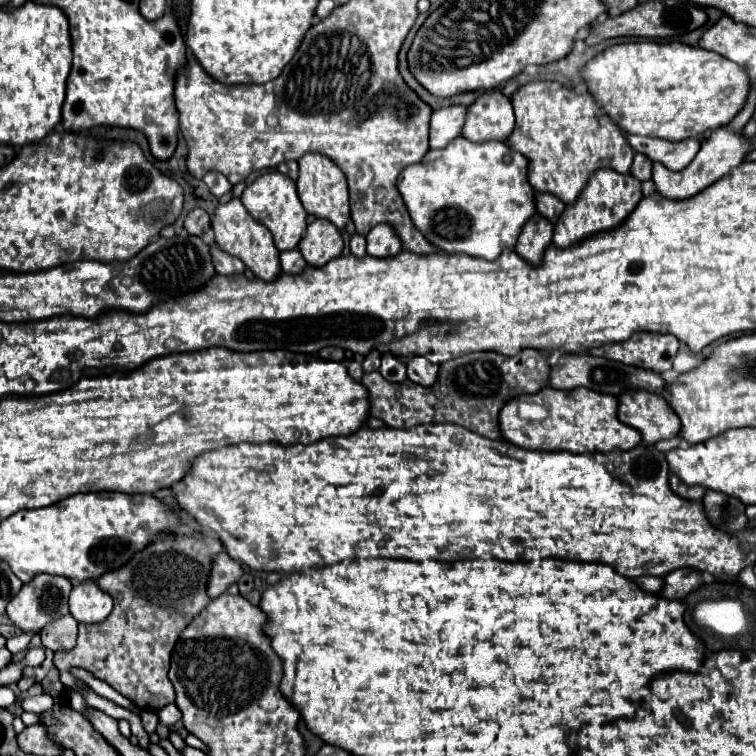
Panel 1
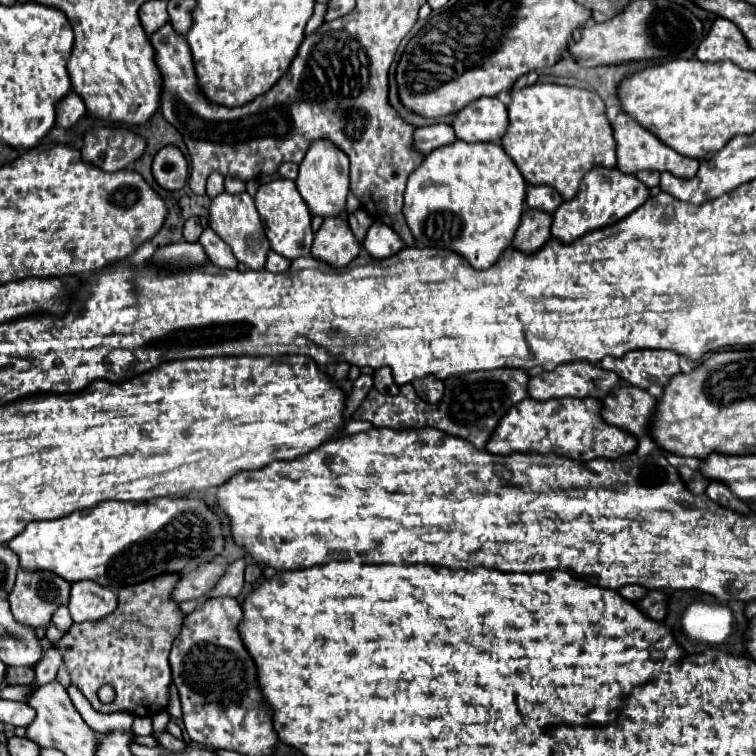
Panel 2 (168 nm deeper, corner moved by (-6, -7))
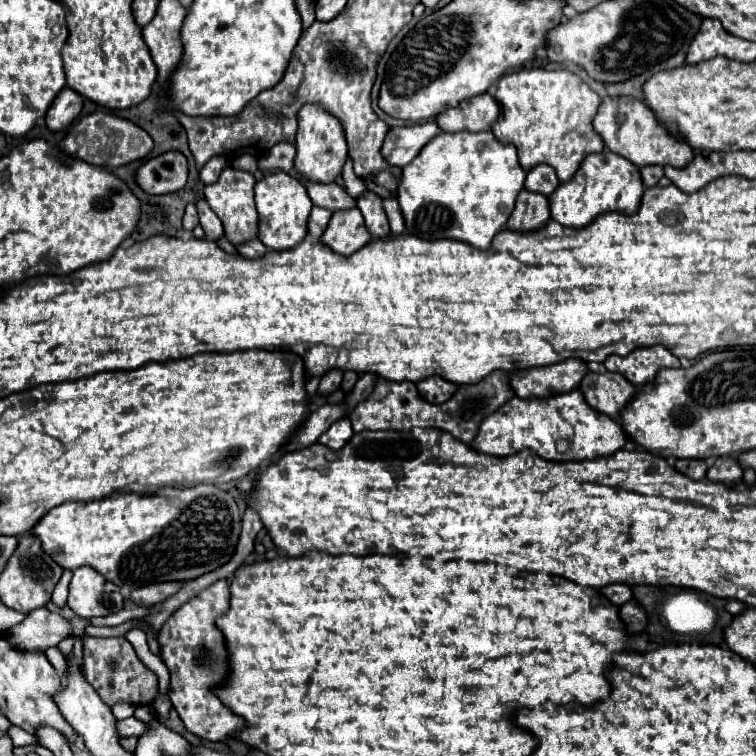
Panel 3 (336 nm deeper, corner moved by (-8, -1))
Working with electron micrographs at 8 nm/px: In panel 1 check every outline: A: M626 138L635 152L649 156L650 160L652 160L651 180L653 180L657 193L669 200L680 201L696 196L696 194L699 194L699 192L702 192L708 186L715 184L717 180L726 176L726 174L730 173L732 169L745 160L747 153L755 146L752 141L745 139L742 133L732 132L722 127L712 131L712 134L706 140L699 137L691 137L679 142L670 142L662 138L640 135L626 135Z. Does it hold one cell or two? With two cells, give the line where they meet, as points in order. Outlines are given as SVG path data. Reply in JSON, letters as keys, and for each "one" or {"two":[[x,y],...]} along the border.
{"A":{"two":[[702,139],[699,149],[682,169],[672,170],[659,161],[653,163]]}}

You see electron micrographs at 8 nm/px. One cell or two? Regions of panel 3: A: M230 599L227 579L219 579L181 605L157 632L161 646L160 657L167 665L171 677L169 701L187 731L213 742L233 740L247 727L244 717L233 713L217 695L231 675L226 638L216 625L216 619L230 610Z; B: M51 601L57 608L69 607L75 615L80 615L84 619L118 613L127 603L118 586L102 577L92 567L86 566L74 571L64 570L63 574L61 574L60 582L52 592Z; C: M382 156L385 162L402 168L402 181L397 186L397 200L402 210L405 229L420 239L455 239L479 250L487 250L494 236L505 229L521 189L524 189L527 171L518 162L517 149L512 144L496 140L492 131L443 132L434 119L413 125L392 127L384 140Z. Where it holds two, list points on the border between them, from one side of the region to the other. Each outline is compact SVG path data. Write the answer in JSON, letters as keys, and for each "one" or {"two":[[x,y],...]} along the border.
{"A":"one","B":{"two":[[73,571],[68,583],[67,605]]},"C":{"two":[[443,132],[436,134],[402,168]]}}

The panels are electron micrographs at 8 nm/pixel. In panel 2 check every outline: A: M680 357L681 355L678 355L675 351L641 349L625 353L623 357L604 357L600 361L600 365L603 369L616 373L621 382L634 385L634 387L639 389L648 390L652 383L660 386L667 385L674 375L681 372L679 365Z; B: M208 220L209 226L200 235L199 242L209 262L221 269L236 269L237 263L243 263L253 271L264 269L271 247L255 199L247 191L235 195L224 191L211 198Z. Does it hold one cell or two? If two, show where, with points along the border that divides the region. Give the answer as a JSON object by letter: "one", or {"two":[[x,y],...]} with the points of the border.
{"A":"one","B":{"two":[[208,226],[229,246],[231,253],[239,262]]}}

